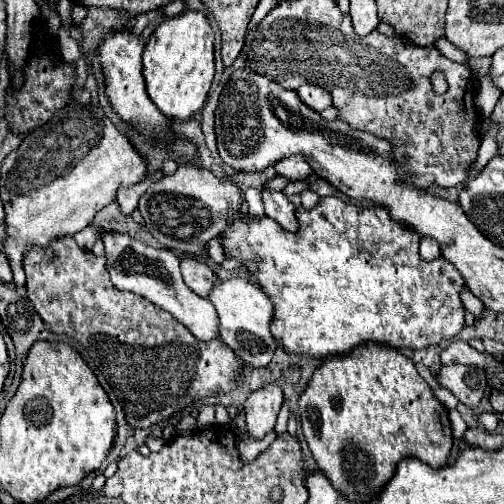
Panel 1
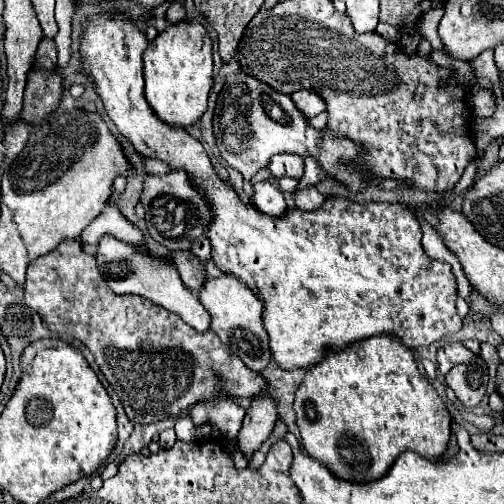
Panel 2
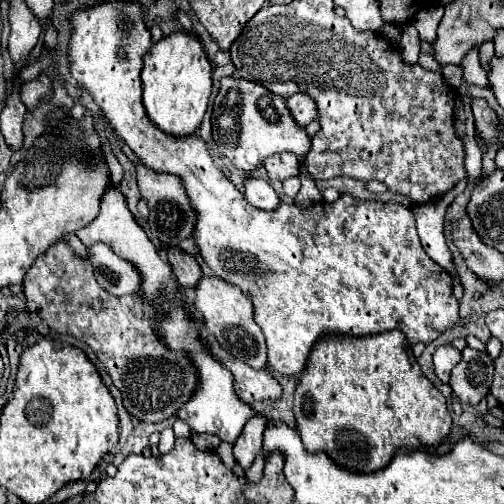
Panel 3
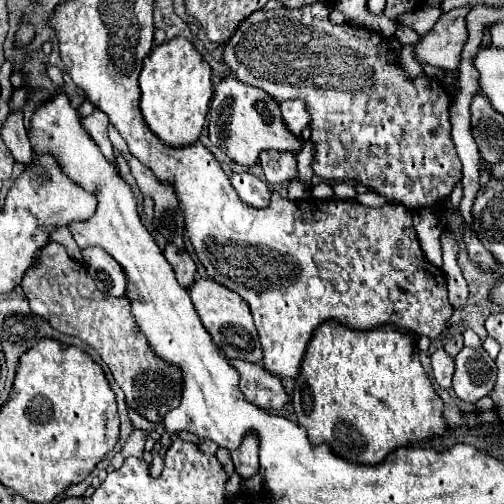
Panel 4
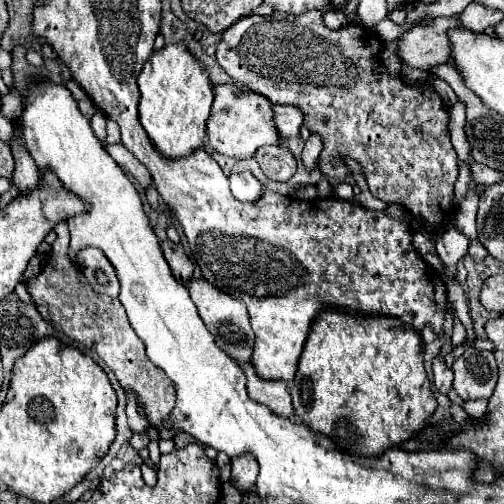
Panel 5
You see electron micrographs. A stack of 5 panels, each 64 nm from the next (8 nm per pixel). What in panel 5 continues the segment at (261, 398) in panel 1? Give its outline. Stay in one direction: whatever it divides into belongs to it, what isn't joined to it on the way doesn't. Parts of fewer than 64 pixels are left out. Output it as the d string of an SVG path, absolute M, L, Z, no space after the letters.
M240 456L232 460L232 484L240 494L246 494L254 488L256 476L258 476L258 468L252 456Z

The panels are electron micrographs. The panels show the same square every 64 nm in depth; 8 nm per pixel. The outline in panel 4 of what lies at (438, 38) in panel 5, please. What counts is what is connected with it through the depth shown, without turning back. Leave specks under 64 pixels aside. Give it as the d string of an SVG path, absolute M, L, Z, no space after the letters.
M464 6L442 14L434 24L434 28L412 44L414 58L418 64L430 64L444 70L458 68L460 52L468 38L468 30L464 22L468 10L470 6Z

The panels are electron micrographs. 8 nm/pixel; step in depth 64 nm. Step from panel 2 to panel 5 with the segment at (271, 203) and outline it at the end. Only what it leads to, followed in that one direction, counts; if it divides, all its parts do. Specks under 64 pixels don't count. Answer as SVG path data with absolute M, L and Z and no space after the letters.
M248 170L240 172L240 174L230 174L228 178L230 178L232 196L236 200L240 200L240 202L252 202L252 200L260 198L260 194L262 194L260 182Z

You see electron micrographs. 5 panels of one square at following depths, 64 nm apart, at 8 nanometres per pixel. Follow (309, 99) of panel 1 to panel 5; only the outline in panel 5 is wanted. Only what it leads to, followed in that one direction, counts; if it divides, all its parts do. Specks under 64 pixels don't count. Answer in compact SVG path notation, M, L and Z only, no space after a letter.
M272 106L274 112L274 126L280 138L292 138L300 136L300 126L302 126L302 116L296 106Z

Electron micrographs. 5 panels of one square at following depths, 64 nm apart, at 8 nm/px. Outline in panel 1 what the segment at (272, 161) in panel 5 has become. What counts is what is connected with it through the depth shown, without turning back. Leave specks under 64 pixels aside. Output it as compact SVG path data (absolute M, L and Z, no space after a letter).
M288 156L288 158L282 158L282 160L278 160L276 164L274 164L274 170L276 170L276 174L280 174L280 176L286 176L288 180L304 180L310 172L312 172L312 168L310 168L310 164L302 158L302 156Z

